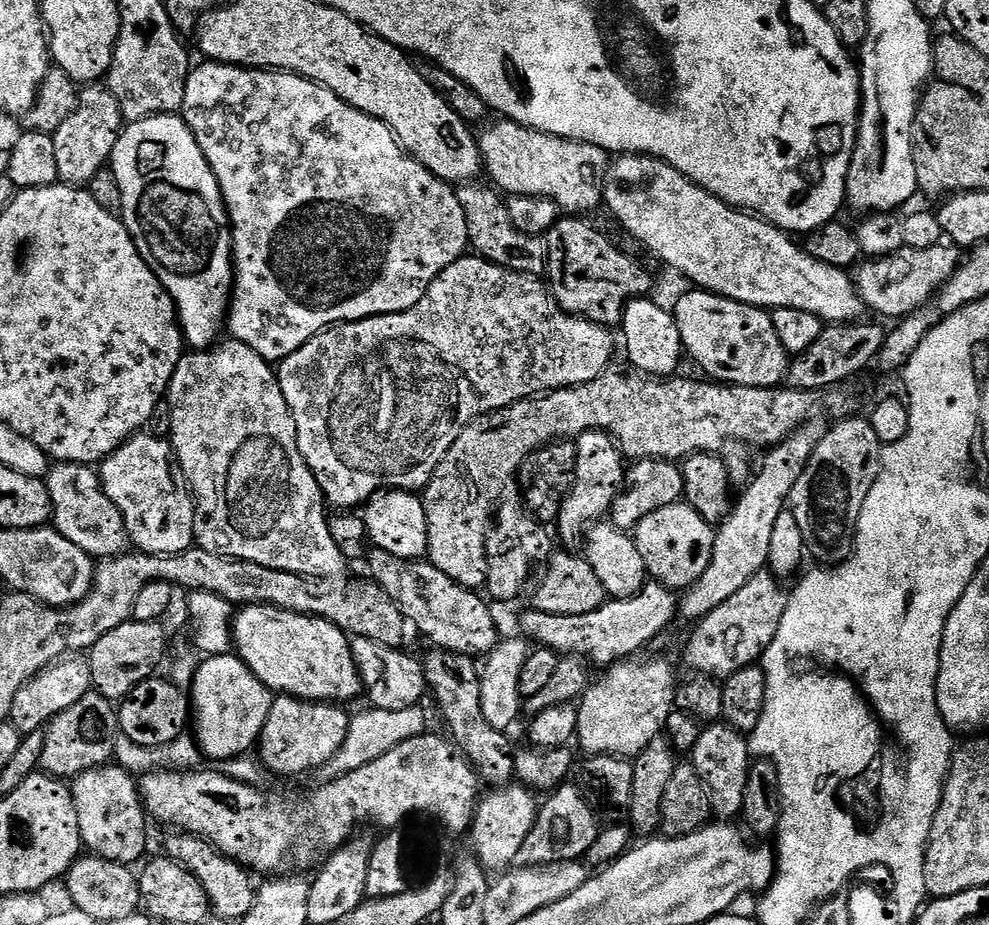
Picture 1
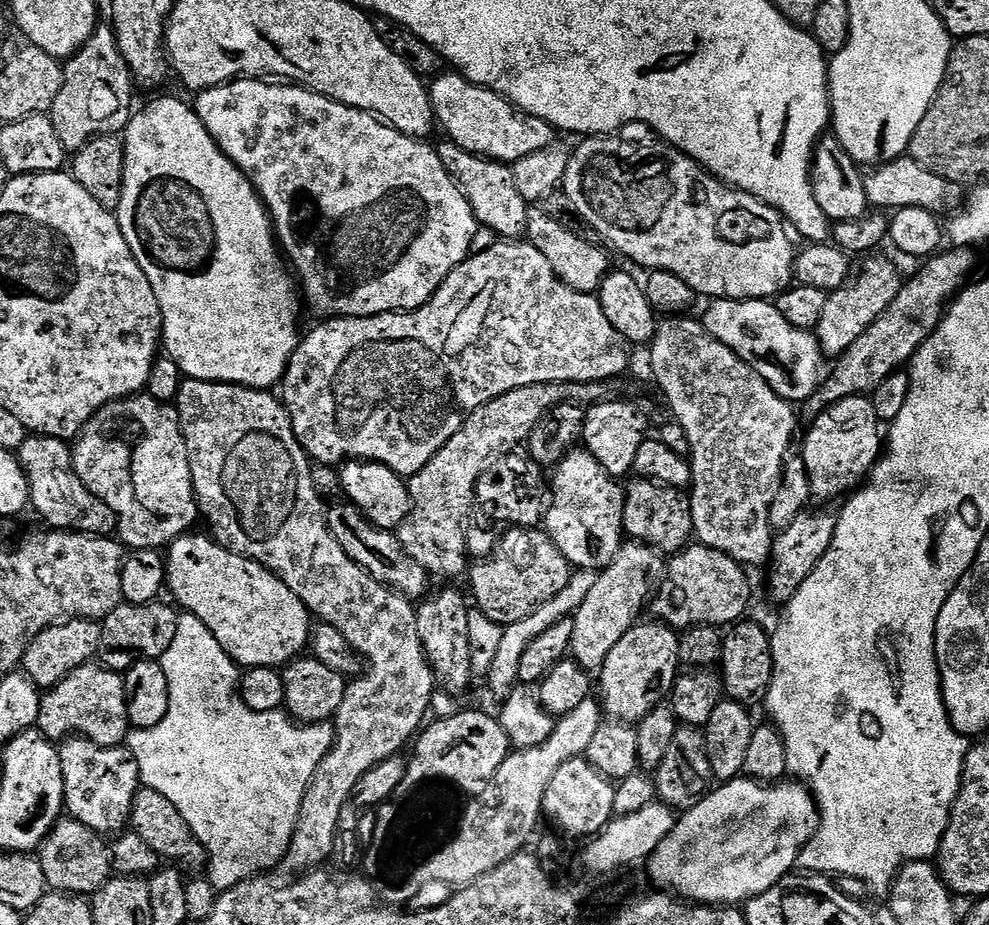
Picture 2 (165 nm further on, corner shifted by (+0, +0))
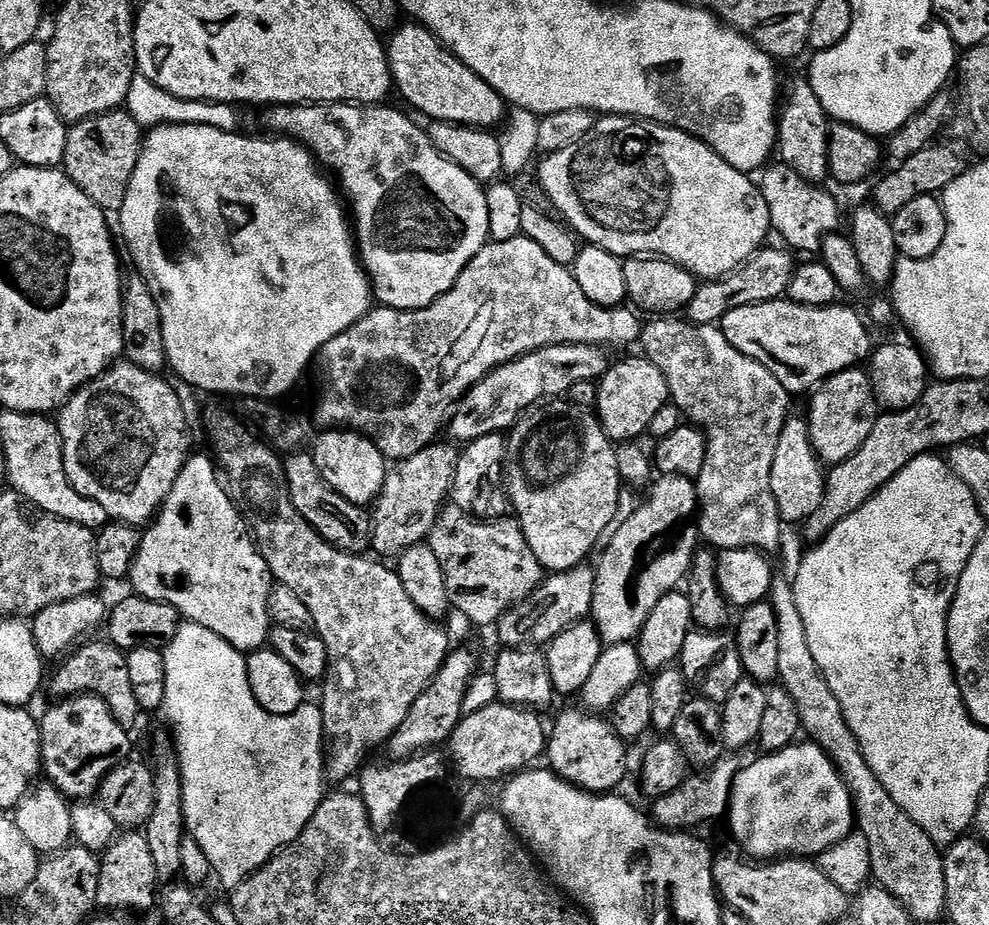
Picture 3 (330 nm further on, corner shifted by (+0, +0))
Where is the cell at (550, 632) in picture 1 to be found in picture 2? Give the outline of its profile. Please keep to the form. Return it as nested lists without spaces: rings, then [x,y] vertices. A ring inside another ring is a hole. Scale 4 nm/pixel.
[[[699,542],[675,553],[673,560],[676,561],[667,565],[666,575],[650,601],[650,612],[657,621],[683,630],[720,624],[731,626],[745,619],[744,611],[752,600],[752,584],[745,565]]]

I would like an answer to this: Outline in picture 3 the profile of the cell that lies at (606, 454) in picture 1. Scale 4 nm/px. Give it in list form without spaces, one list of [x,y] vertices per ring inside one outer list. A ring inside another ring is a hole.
[[[637,354],[621,364],[613,363],[606,375],[598,381],[595,415],[602,430],[614,442],[636,442],[648,431],[654,416],[669,407],[668,382],[654,362]]]

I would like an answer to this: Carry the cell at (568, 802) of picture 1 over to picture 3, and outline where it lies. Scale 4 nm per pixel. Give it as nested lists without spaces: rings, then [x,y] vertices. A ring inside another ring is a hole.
[[[576,708],[562,713],[557,718],[556,725],[553,728],[551,725],[550,735],[546,740],[547,763],[551,771],[575,788],[597,794],[611,793],[619,789],[616,787],[623,782],[624,776],[629,775],[628,748],[607,719]]]

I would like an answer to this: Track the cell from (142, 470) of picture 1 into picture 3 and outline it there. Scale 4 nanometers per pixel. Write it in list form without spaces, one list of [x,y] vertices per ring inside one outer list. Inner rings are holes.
[[[117,362],[96,380],[79,388],[58,412],[66,478],[70,486],[74,486],[80,496],[98,502],[109,518],[121,524],[151,524],[156,513],[164,507],[190,455],[188,416],[184,413],[184,404],[163,378],[163,375],[147,372],[132,363]]]

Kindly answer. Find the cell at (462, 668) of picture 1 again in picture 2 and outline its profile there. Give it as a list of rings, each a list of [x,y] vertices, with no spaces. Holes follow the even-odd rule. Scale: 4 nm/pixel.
[[[456,588],[433,591],[419,601],[416,608],[418,638],[422,638],[424,656],[432,668],[437,689],[442,693],[460,696],[474,683],[471,672],[471,652],[469,635],[469,605],[464,605],[464,596]]]

